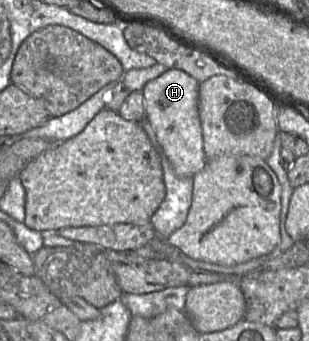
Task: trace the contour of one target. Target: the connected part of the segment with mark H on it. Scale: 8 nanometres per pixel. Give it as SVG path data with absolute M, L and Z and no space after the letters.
M167 69L142 89L145 115L175 173L182 177L193 177L207 163L198 110L198 91L199 82L179 69Z

